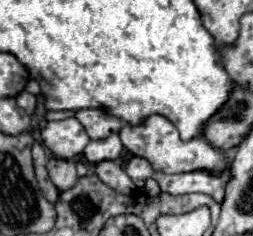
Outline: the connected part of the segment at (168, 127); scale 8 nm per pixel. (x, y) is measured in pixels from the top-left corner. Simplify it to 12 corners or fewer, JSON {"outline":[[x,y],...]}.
{"outline":[[150,116],[124,124],[120,140],[160,172],[228,174],[222,148],[182,142],[174,124]]}

